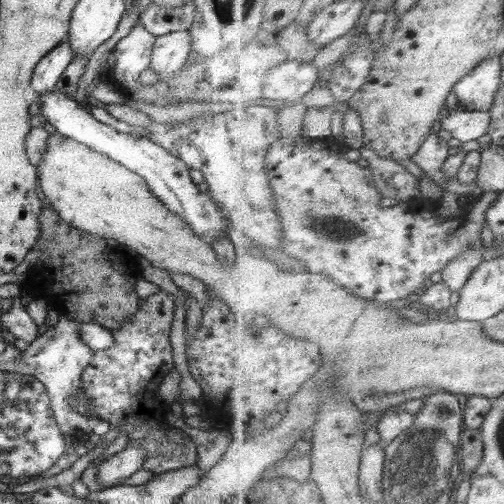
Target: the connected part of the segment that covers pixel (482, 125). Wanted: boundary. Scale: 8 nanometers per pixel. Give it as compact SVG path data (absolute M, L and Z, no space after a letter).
M460 105L443 121L443 128L461 143L477 141L492 128L492 114L482 110L468 110Z

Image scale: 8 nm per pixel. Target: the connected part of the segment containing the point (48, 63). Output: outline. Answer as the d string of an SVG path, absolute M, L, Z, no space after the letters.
M67 40L45 54L33 70L31 86L35 92L44 96L44 94L58 90L56 89L58 79L64 74L66 67L74 57L75 54Z

